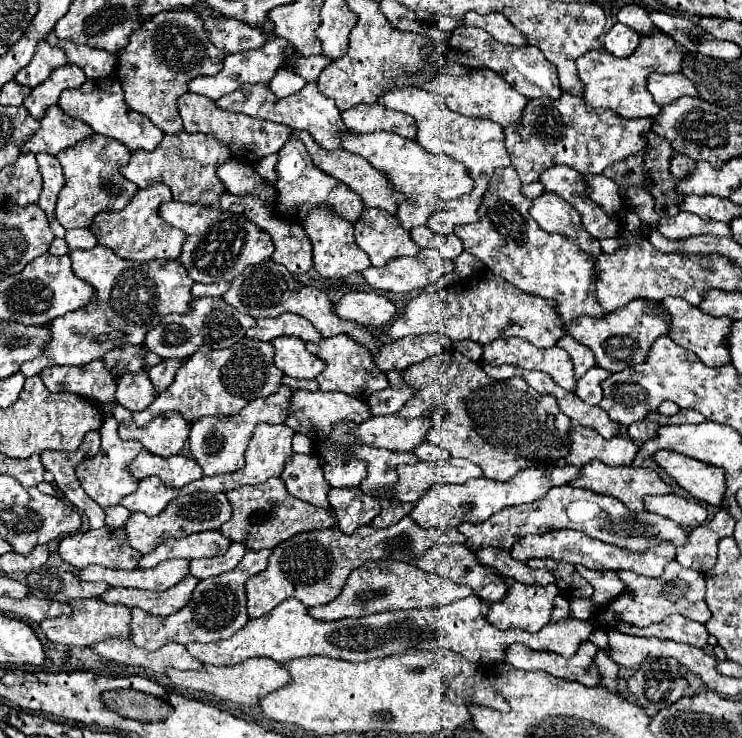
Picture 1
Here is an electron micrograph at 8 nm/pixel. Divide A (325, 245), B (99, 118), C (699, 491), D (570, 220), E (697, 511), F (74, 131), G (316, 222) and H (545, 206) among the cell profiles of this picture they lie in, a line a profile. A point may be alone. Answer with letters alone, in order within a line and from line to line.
A G
B
C
D H
E
F

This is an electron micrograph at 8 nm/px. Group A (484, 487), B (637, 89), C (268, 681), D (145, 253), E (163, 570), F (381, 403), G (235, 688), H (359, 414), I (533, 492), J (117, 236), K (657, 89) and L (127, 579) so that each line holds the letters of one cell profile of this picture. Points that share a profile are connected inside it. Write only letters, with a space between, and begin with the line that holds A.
A I
B
C G
D J
E L
F
H
K

